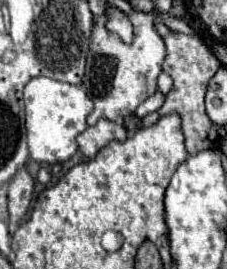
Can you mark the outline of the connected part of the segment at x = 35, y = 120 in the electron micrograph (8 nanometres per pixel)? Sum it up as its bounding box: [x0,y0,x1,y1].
[24,76,92,164]

